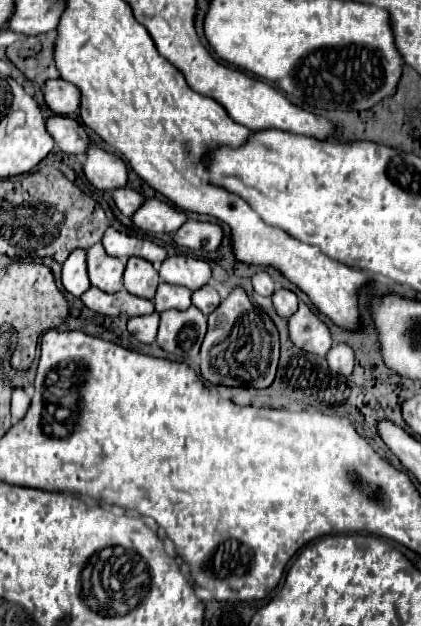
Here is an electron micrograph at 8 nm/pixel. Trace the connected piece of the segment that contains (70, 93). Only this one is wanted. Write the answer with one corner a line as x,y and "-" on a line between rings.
63,79
47,81
45,103
57,115
73,115
81,107
81,91
77,85

